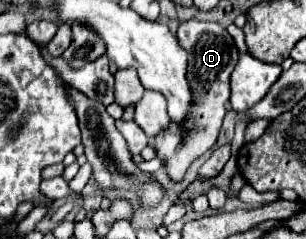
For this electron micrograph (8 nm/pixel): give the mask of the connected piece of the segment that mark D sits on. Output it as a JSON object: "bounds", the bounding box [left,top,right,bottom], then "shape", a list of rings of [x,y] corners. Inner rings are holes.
{"bounds":[149,20,239,180],"shape":[[[187,20],[179,24],[177,30],[179,36],[179,44],[187,50],[189,54],[189,66],[187,66],[187,78],[191,84],[191,90],[195,94],[195,106],[191,108],[189,118],[185,120],[185,128],[175,130],[175,124],[171,124],[171,128],[167,132],[161,132],[153,142],[149,142],[151,146],[157,148],[157,156],[165,160],[165,166],[169,170],[169,176],[173,180],[183,180],[183,174],[187,170],[187,166],[201,156],[205,150],[209,150],[219,134],[221,122],[225,112],[229,110],[229,94],[231,94],[231,86],[229,86],[229,76],[239,60],[239,50],[235,48],[235,42],[231,40],[231,34],[215,24],[215,22],[199,22],[199,20]]]}

